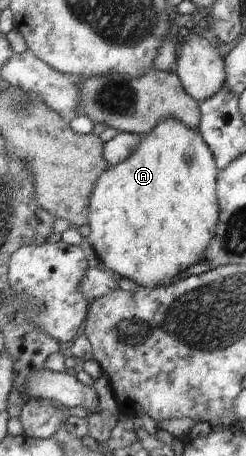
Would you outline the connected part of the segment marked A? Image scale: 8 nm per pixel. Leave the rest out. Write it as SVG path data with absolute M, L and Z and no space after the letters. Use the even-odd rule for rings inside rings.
M165 118L157 124L157 128L153 128L153 132L149 132L147 136L142 137L141 142L137 144L137 148L133 150L133 154L117 164L117 166L110 166L97 178L93 192L89 199L88 219L89 224L85 229L88 235L91 248L95 252L97 258L103 262L106 270L121 276L121 278L128 278L135 282L139 287L145 288L159 288L173 284L179 281L179 275L185 272L191 266L195 266L198 262L205 259L205 250L213 238L215 226L219 222L219 198L217 198L217 165L211 152L211 149L205 142L199 129L193 130L185 124L181 124L181 120L173 120L173 118Z

